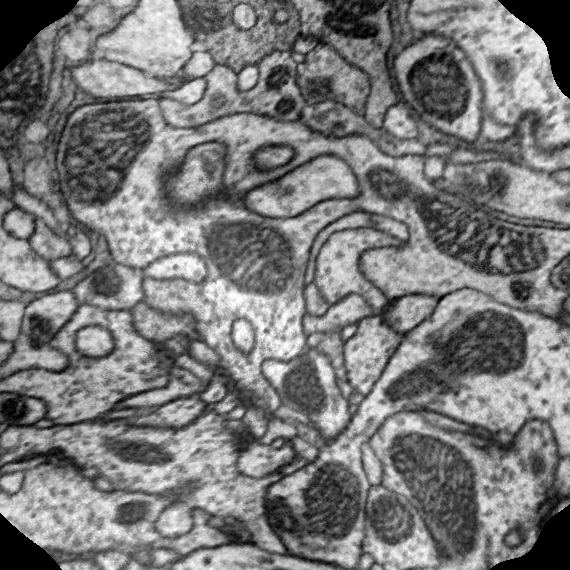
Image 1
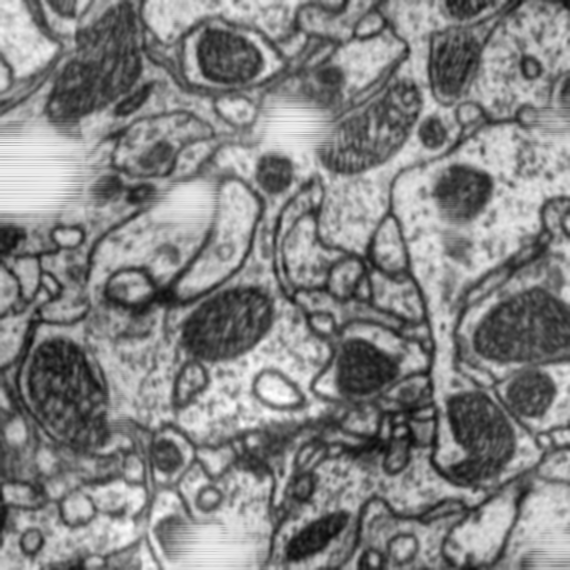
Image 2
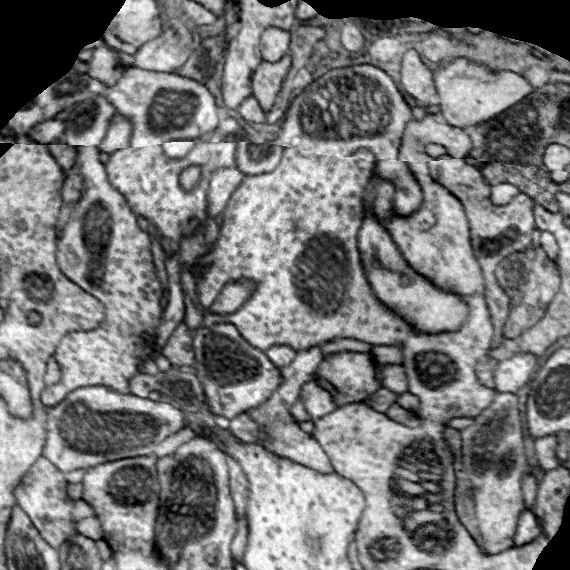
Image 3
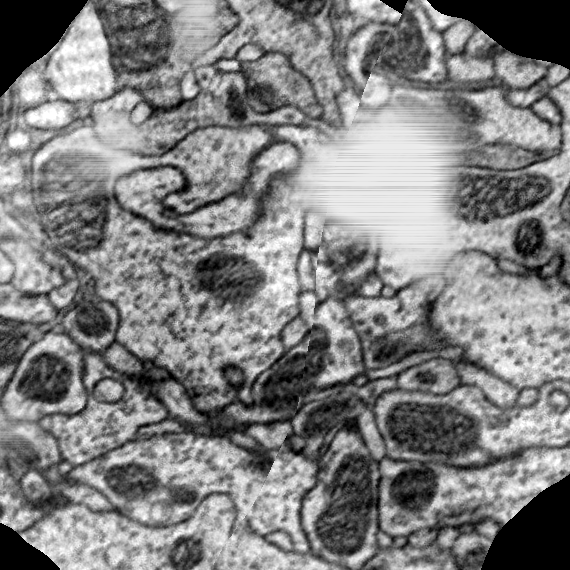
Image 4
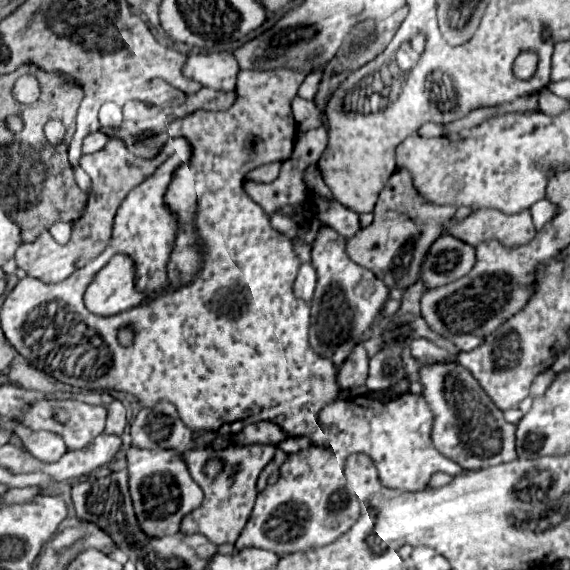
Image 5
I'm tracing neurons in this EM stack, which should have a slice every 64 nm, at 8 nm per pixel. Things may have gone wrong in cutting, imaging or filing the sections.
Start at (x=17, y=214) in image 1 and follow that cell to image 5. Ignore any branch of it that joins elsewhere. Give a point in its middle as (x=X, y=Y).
(x=45, y=446)

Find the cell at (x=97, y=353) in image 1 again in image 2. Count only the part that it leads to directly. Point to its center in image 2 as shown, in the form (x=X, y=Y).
(x=210, y=498)

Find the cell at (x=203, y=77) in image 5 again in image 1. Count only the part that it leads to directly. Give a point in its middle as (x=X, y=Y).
(x=399, y=123)

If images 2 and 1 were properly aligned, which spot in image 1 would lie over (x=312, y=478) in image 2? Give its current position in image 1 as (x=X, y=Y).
(x=192, y=415)

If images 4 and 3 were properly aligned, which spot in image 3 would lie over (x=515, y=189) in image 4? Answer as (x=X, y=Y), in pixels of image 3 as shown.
(x=431, y=521)

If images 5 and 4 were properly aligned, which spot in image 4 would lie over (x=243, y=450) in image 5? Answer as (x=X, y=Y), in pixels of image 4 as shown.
(x=142, y=397)

